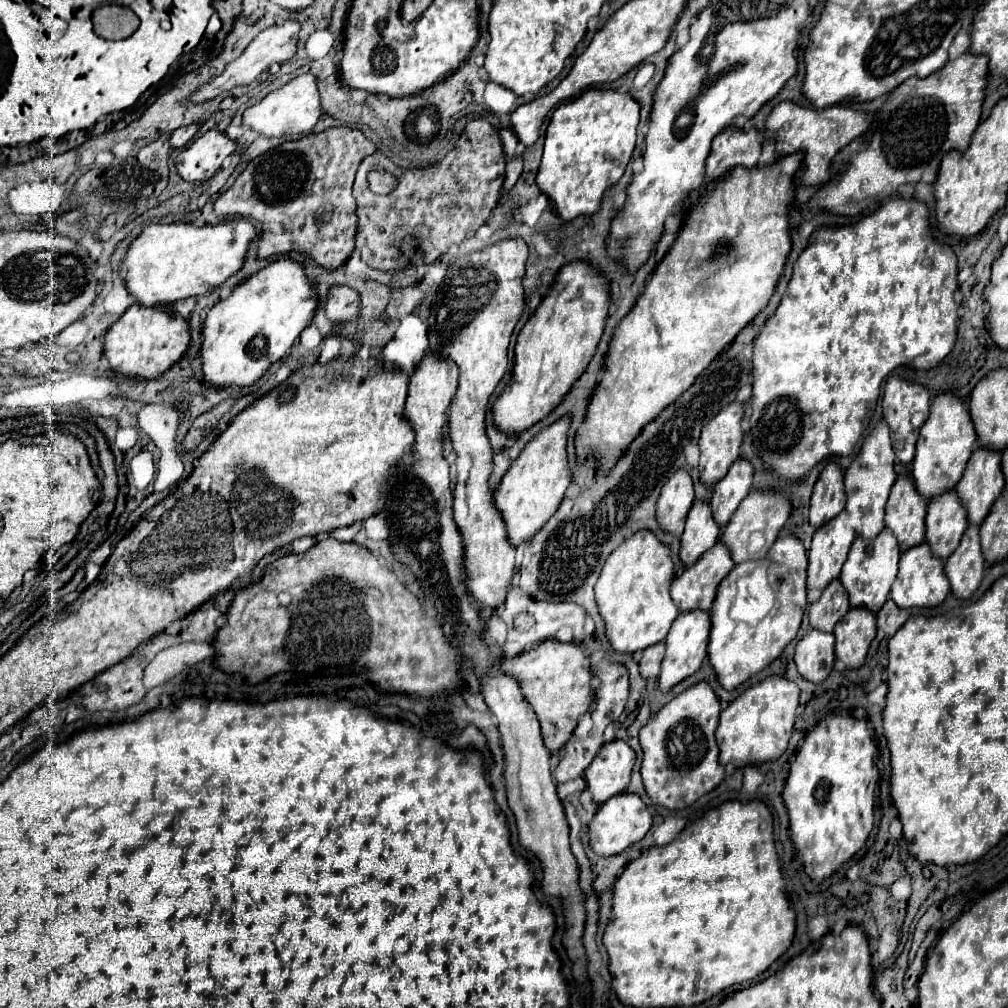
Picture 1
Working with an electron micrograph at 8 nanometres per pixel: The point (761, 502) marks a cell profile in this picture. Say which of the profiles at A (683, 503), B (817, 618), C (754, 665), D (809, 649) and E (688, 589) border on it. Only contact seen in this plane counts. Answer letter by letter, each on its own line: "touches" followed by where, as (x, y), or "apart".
A: apart
B: apart
C: touches (764, 556)
D: apart
E: touches (727, 550)

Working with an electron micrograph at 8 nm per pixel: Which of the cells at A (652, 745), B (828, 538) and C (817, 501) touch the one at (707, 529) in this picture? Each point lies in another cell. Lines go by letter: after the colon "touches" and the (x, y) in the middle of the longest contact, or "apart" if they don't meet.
A: apart
B: apart
C: apart

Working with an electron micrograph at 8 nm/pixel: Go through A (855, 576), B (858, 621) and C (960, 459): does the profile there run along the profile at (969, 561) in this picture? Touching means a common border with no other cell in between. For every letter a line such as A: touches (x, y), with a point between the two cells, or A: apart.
A: apart
B: apart
C: apart

